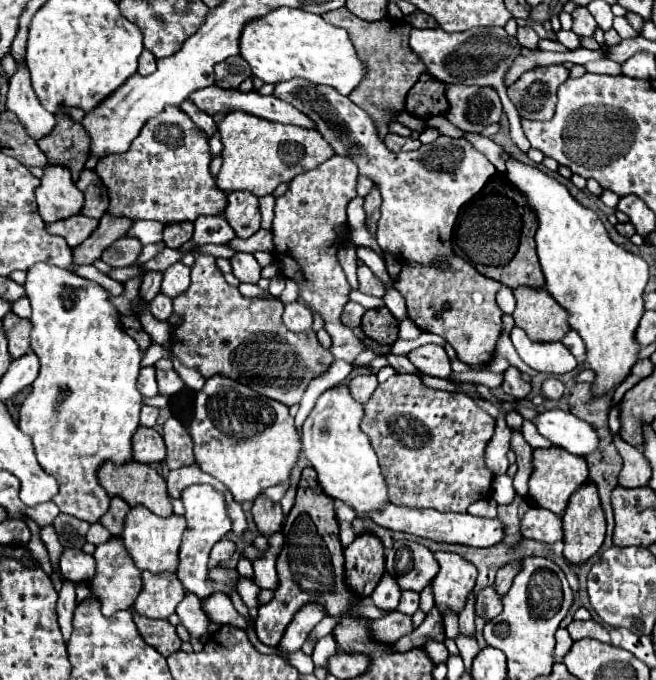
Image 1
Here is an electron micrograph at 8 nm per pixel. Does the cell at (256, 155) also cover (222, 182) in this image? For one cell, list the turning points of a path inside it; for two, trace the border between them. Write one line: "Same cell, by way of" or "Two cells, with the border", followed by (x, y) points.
Same cell, by way of (246, 155)

